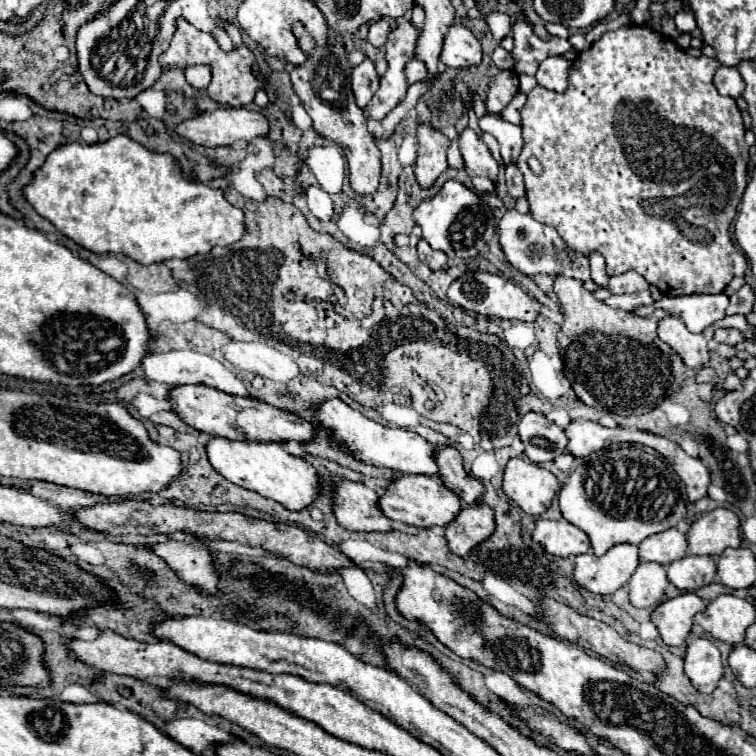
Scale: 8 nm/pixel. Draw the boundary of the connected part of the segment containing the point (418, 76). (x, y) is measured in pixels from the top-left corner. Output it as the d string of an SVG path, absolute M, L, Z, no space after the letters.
M411 60L411 62L407 62L407 66L405 66L405 74L407 74L407 82L409 82L409 84L415 84L415 82L425 80L427 68L425 68L423 62Z

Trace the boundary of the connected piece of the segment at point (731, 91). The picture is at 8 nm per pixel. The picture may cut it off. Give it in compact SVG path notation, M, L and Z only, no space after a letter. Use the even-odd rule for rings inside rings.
M719 66L715 76L713 76L713 84L717 86L719 94L723 96L731 96L731 98L739 98L743 94L743 78L737 72L737 68L731 66Z

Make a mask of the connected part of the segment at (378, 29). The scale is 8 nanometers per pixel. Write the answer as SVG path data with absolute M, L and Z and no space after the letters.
M377 20L377 22L371 22L369 26L369 42L377 48L381 48L385 42L387 42L387 34L389 34L389 22L387 20Z

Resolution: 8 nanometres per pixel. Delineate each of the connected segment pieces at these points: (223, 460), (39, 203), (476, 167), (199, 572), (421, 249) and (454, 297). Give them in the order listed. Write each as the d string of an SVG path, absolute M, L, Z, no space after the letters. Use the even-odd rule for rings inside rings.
M211 438L207 444L207 456L211 466L229 482L255 490L265 498L277 500L289 510L307 508L319 494L319 478L315 468L303 458L287 454L277 442L253 442L253 440L229 440Z
M125 134L107 142L71 142L55 148L45 158L45 164L33 172L33 180L23 188L23 196L39 216L79 246L95 254L123 254L145 266L169 258L207 254L213 246L231 246L231 242L237 242L245 234L243 210L231 206L221 190L189 182L181 176L173 156L149 152Z
M467 128L467 130L461 132L461 136L459 136L459 148L461 148L461 154L463 154L463 160L465 160L465 166L467 166L469 174L485 176L485 178L489 178L491 182L497 184L499 166L493 160L491 152L487 150L485 142L479 140L477 134L471 128Z
M173 538L155 542L151 548L179 574L183 582L193 584L209 594L217 590L219 578L211 566L211 554L207 548Z
M419 240L419 244L417 244L417 256L431 270L445 270L447 268L447 256L443 252L431 250L431 246L427 246L425 240Z
M465 272L459 276L447 290L447 298L461 306L463 310L489 316L489 318L503 318L503 320L523 320L523 322L533 322L537 318L539 302L523 292L517 284L489 272Z

